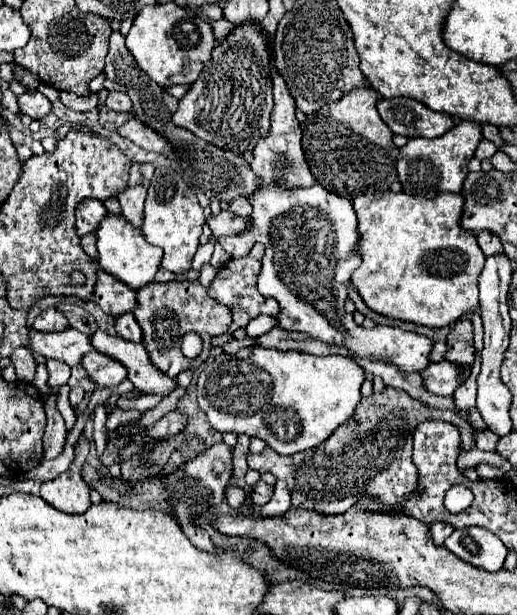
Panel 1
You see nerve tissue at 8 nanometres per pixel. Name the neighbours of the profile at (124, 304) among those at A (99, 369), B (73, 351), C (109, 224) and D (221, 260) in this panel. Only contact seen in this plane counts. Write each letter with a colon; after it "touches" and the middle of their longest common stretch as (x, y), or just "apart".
A: apart
B: apart
C: touches (118, 279)
D: apart

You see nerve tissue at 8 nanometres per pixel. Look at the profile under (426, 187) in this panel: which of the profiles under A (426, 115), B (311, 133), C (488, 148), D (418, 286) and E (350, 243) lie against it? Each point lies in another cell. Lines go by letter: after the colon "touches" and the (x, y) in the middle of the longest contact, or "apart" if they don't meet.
A: touches (432, 137)
B: touches (396, 162)
C: touches (477, 146)
D: touches (430, 198)
E: apart

